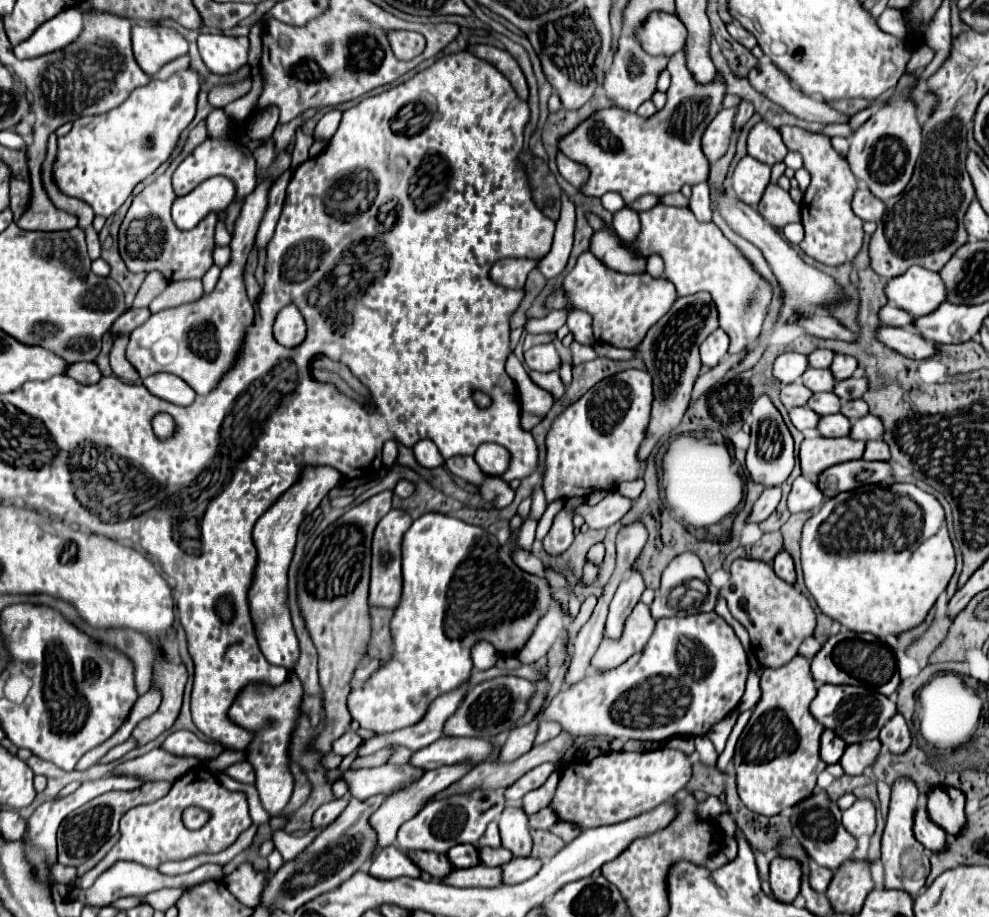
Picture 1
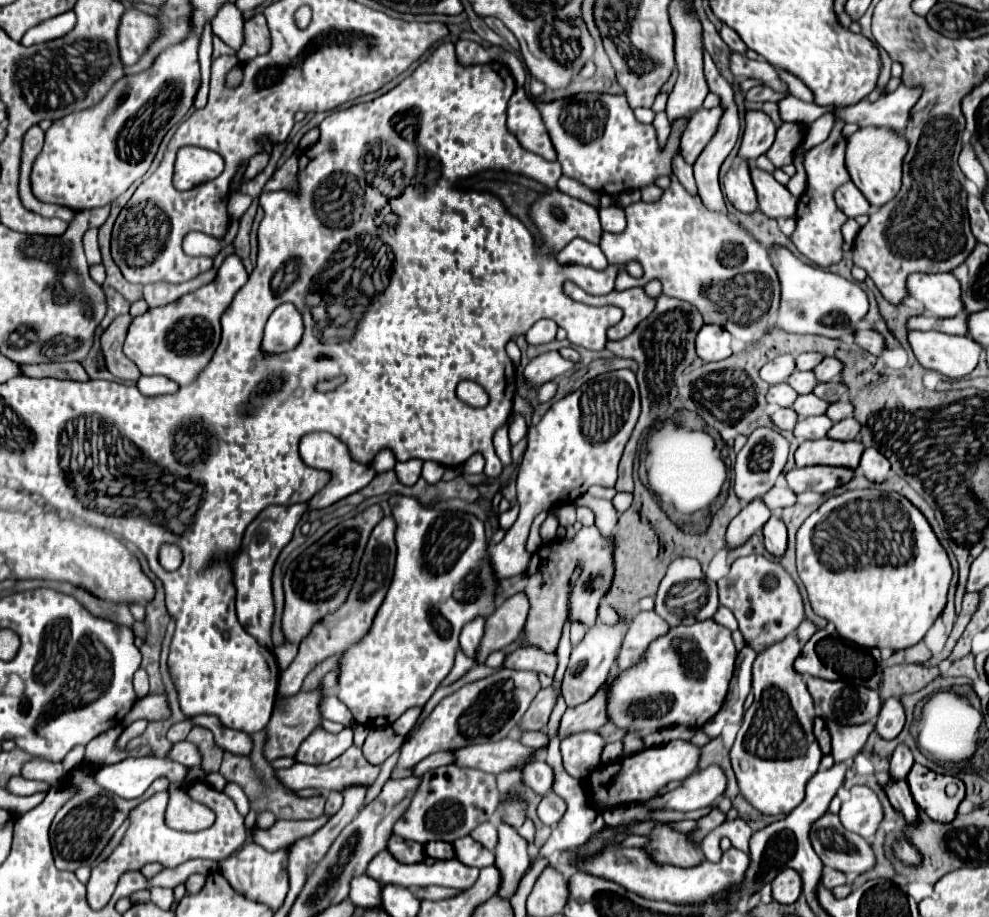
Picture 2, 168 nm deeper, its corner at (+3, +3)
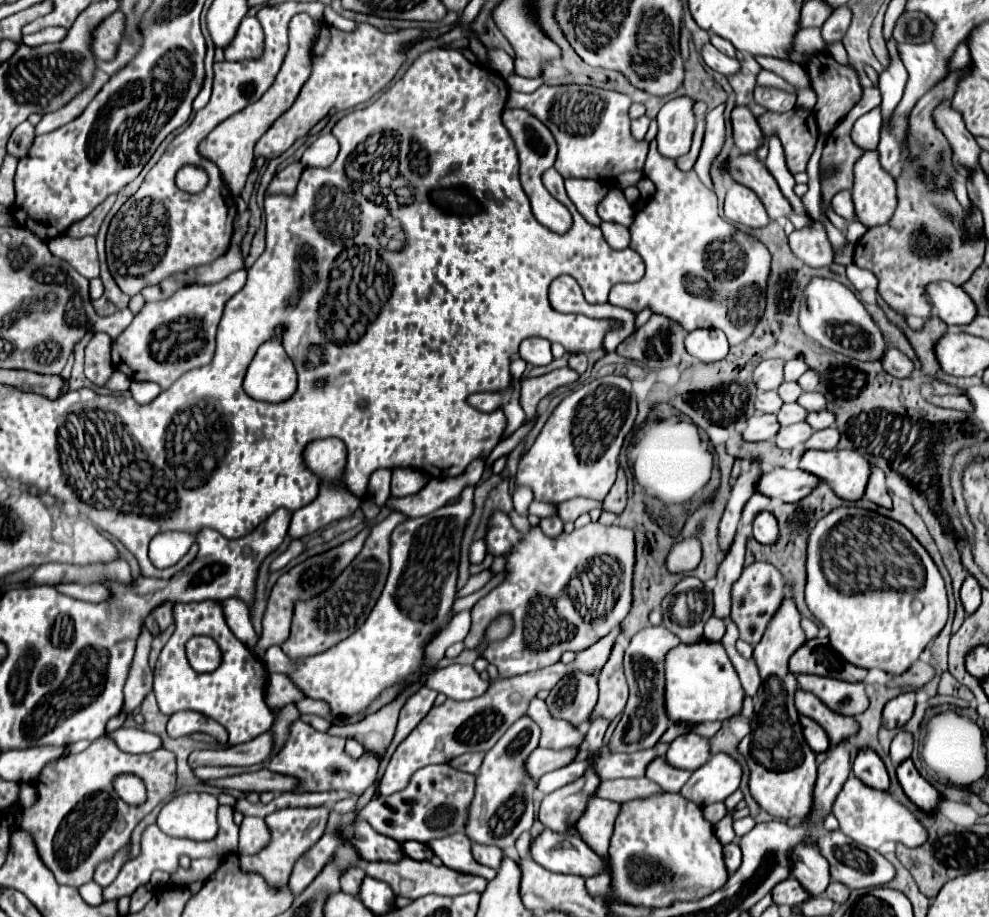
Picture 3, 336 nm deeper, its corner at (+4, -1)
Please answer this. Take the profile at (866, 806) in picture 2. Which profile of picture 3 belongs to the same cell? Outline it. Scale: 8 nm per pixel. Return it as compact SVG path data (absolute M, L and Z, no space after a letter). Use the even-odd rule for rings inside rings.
M850 774L848 782L844 784L844 790L838 794L832 812L838 818L840 830L846 836L882 855L895 852L898 842L906 846L918 846L926 842L926 830L920 826L920 822L910 810L906 810L890 792L872 790L870 786L864 786L864 782L860 782L854 774Z

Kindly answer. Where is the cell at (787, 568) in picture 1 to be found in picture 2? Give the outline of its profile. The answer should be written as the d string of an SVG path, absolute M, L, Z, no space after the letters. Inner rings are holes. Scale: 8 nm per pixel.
M771 516L765 526L763 526L763 542L765 548L773 554L773 556L783 556L787 550L787 528L783 524L781 518Z

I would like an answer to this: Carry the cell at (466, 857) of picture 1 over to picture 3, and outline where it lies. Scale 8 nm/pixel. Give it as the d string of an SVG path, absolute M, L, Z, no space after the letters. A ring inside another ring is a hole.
M404 842L404 854L414 860L432 860L434 852L422 842Z

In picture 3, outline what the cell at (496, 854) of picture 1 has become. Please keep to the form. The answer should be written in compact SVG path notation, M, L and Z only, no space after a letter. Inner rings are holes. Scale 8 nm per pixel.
M452 834L448 838L440 838L436 842L428 842L432 846L432 852L444 862L444 866L464 872L464 874L476 874L486 880L492 880L496 876L494 868L482 866L472 856L472 842L464 834Z

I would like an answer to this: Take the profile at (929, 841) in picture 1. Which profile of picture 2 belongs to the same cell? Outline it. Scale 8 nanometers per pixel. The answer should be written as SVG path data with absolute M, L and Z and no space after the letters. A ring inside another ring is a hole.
M889 778L889 780L887 780L885 784L881 784L881 786L883 786L883 790L885 790L885 794L887 794L889 802L891 802L891 806L893 806L895 810L899 810L909 824L915 822L917 816L919 816L919 810L917 810L917 806L915 806L913 798L911 798L911 792L909 792L907 782L905 782L905 780L891 780L891 778Z

